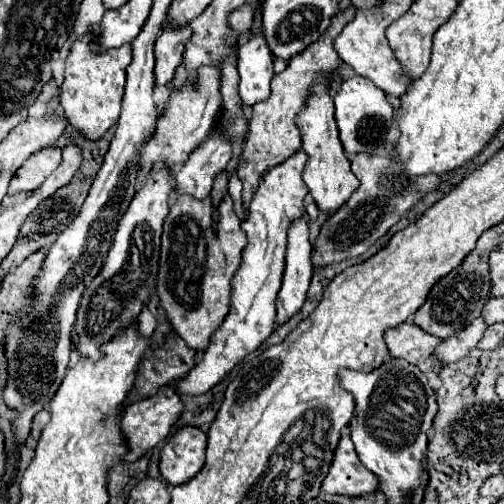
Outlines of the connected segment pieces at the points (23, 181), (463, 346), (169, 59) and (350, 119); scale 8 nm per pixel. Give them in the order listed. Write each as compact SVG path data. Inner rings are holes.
M50 146L36 154L32 154L14 174L8 194L16 194L20 190L32 190L40 186L62 162L62 148Z
M476 318L468 328L464 328L464 332L450 336L450 340L442 340L438 344L438 348L434 350L434 356L438 358L438 362L452 364L458 362L460 358L464 358L472 348L478 346L478 342L482 340L484 332L486 332L488 324L484 318Z
M188 24L180 28L166 26L156 40L156 84L168 84L174 78L174 70L182 64L182 54L192 30Z
M354 76L344 80L334 96L334 106L336 106L336 124L340 130L340 140L346 152L352 154L374 152L378 146L386 142L390 124L394 120L394 106L388 102L384 90L380 90L368 78Z

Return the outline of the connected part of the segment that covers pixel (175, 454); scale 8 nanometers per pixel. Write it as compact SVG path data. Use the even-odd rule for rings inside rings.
M180 428L160 452L160 478L168 486L188 482L204 464L206 434L198 428Z

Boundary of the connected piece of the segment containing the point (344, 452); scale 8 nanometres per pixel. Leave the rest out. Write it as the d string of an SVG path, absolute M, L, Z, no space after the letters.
M344 432L334 452L334 460L328 470L328 476L324 478L322 490L326 494L364 496L364 494L372 494L372 490L376 488L378 488L376 476L368 472L364 464L360 464L360 458L352 448L352 440L348 432Z

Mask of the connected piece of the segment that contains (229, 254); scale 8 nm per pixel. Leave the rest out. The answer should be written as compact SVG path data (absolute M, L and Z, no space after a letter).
M176 196L174 204L170 206L170 214L164 220L164 234L162 234L162 254L160 254L160 270L158 270L158 294L160 294L160 302L162 308L166 310L176 334L190 346L196 348L200 352L204 352L210 344L212 334L220 328L220 324L224 322L224 318L230 312L230 304L232 304L232 278L236 274L236 270L240 268L242 262L242 250L246 246L246 236L240 228L240 220L234 214L232 208L232 200L230 196L224 196L222 204L220 204L220 220L216 224L212 224L212 202L208 200L196 200L192 196Z

